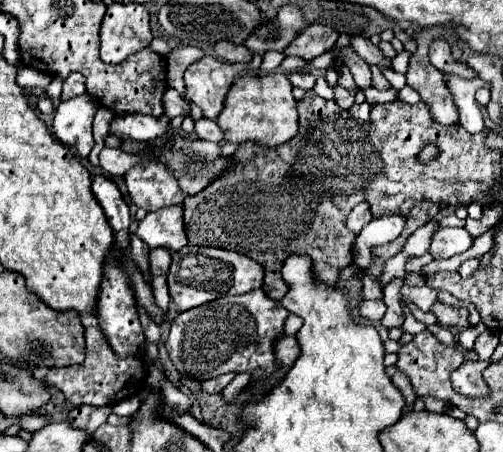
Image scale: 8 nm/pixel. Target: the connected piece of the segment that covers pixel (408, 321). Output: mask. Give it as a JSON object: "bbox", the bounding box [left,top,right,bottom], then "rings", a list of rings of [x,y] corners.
{"bbox":[401,308,427,334],"rings":[[[405,308],[405,322],[403,322],[401,328],[403,328],[405,332],[409,332],[409,334],[419,334],[419,332],[423,332],[427,326],[421,324],[421,322],[417,322],[417,320],[413,318],[413,314],[409,312],[409,308]]]}

